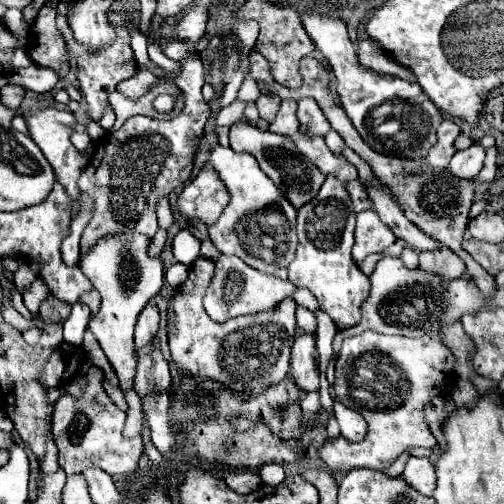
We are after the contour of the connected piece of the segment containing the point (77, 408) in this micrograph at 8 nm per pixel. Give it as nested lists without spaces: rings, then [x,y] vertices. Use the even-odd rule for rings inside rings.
[[[91,366],[85,374],[81,374],[81,378],[85,380],[85,384],[81,386],[81,390],[83,390],[81,398],[69,396],[69,392],[63,392],[63,396],[57,400],[55,410],[53,410],[53,436],[55,436],[55,442],[59,446],[59,464],[65,468],[67,474],[79,474],[89,464],[99,464],[111,476],[119,476],[119,474],[125,476],[125,474],[135,472],[137,462],[139,462],[139,458],[143,454],[143,438],[141,436],[137,436],[137,438],[125,438],[123,436],[127,414],[121,412],[111,402],[111,398],[107,396],[107,392],[103,388],[103,372],[101,372],[101,368]]]

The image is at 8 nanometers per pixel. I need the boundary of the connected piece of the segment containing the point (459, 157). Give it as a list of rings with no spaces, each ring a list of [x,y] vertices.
[[[473,144],[471,148],[467,150],[461,150],[457,152],[453,158],[451,158],[451,164],[449,164],[449,174],[457,176],[457,178],[465,178],[465,180],[473,180],[479,170],[483,168],[483,160],[485,160],[485,150],[477,144]]]

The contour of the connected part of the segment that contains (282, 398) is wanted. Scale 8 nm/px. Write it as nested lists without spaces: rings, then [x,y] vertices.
[[[285,376],[281,382],[269,386],[265,390],[265,396],[267,396],[269,406],[281,408],[281,406],[285,406],[289,402],[299,400],[299,388],[297,388],[297,384],[293,384],[293,378],[291,376]]]

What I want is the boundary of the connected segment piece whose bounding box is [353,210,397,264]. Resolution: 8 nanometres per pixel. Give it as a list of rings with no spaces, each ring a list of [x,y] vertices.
[[[365,210],[357,214],[357,228],[355,228],[355,246],[353,246],[353,260],[361,264],[369,254],[383,252],[389,248],[397,238],[393,232],[379,220],[377,212]]]

